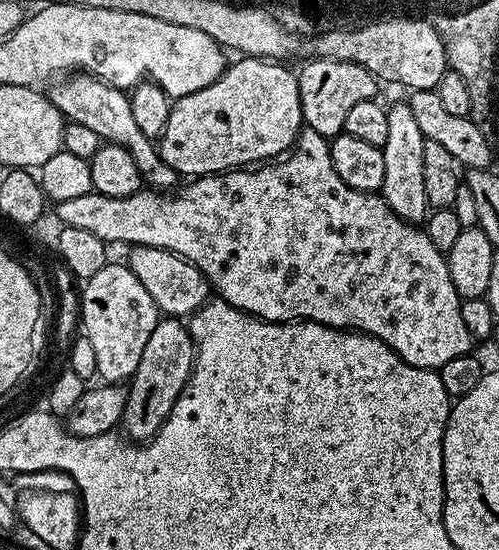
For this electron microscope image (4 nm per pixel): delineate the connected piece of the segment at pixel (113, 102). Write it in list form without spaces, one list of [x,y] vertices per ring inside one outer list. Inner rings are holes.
[[[78,72],[67,78],[70,78],[67,82],[62,82],[59,86],[48,90],[50,101],[62,113],[63,119],[90,128],[96,132],[96,136],[103,143],[123,146],[128,156],[132,156],[139,174],[142,175],[142,181],[147,187],[166,192],[179,185],[180,175],[172,168],[168,168],[168,164],[164,164],[164,160],[158,154],[157,145],[151,138],[140,132],[140,127],[132,116],[130,99],[123,91],[85,72]]]

